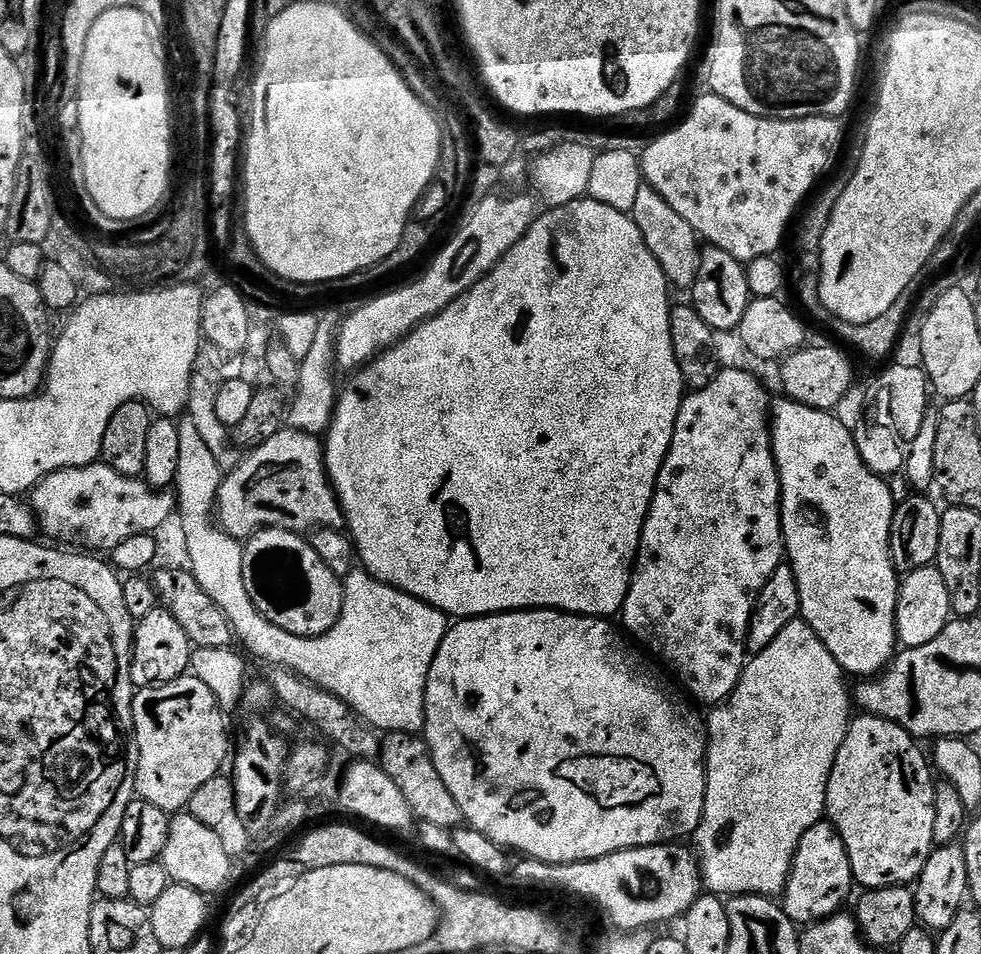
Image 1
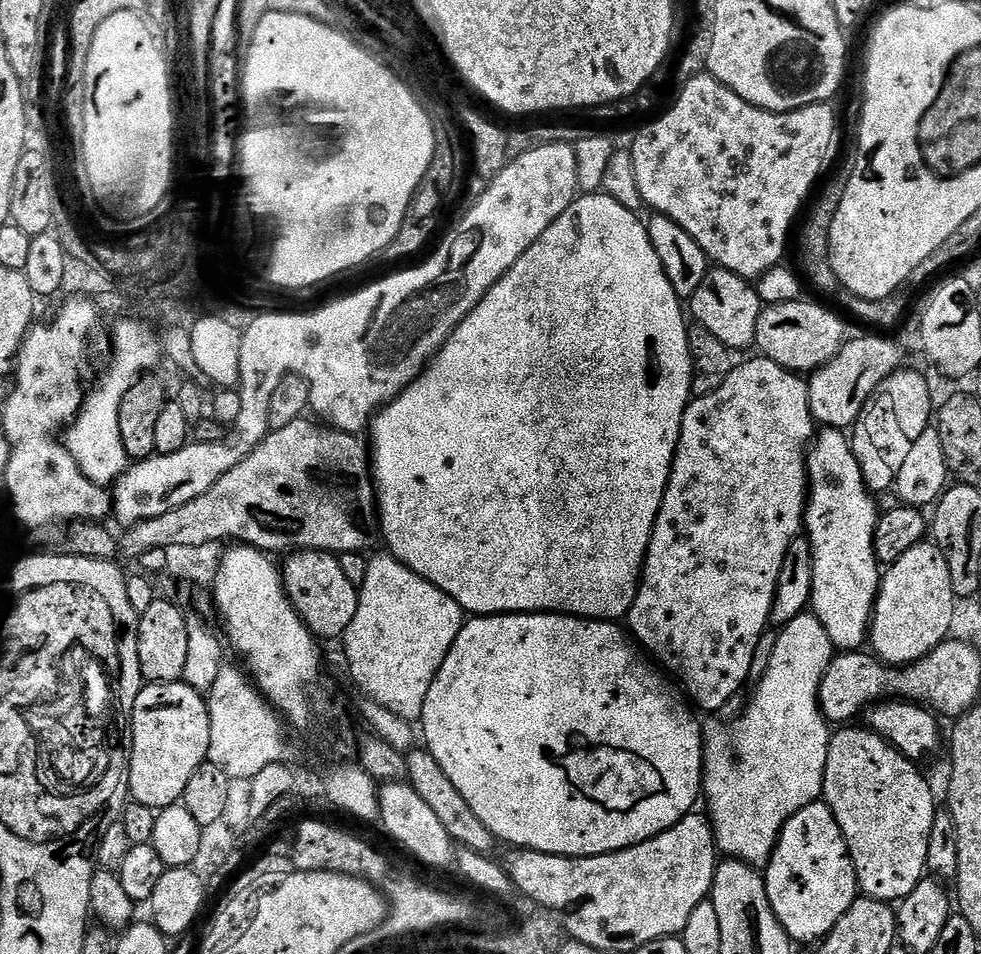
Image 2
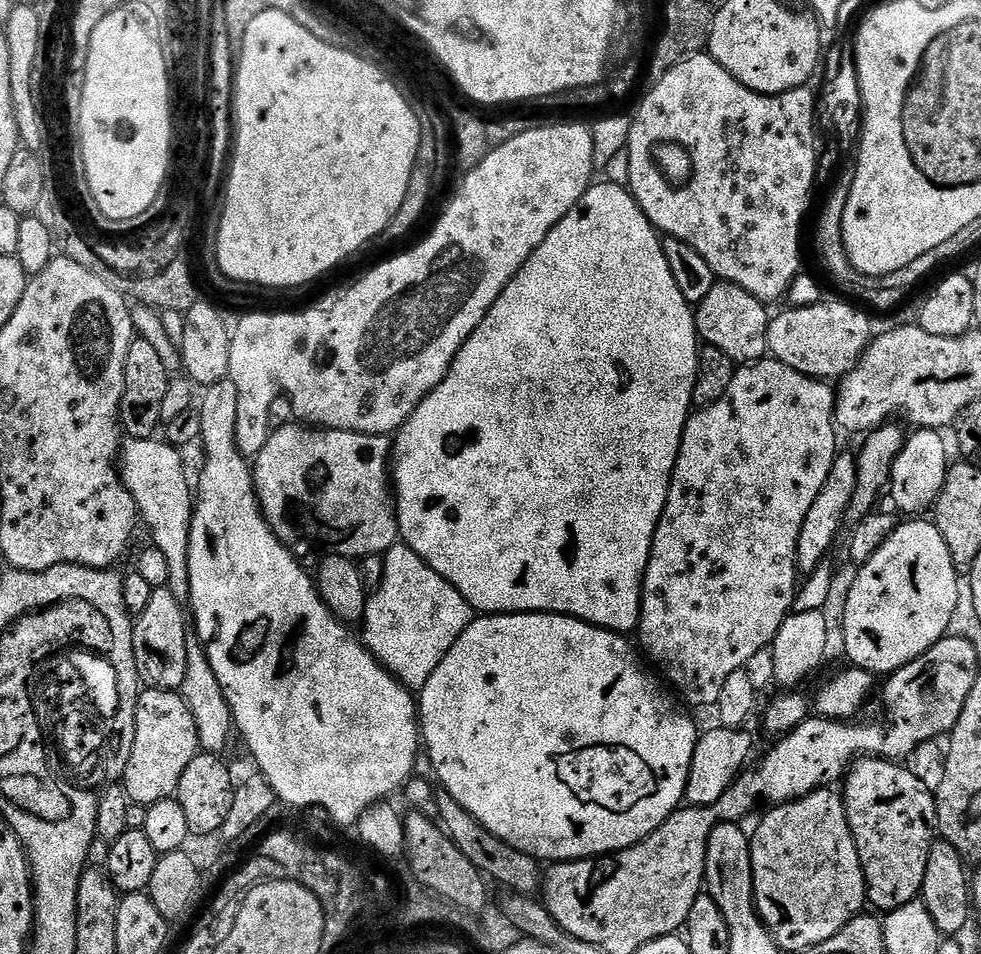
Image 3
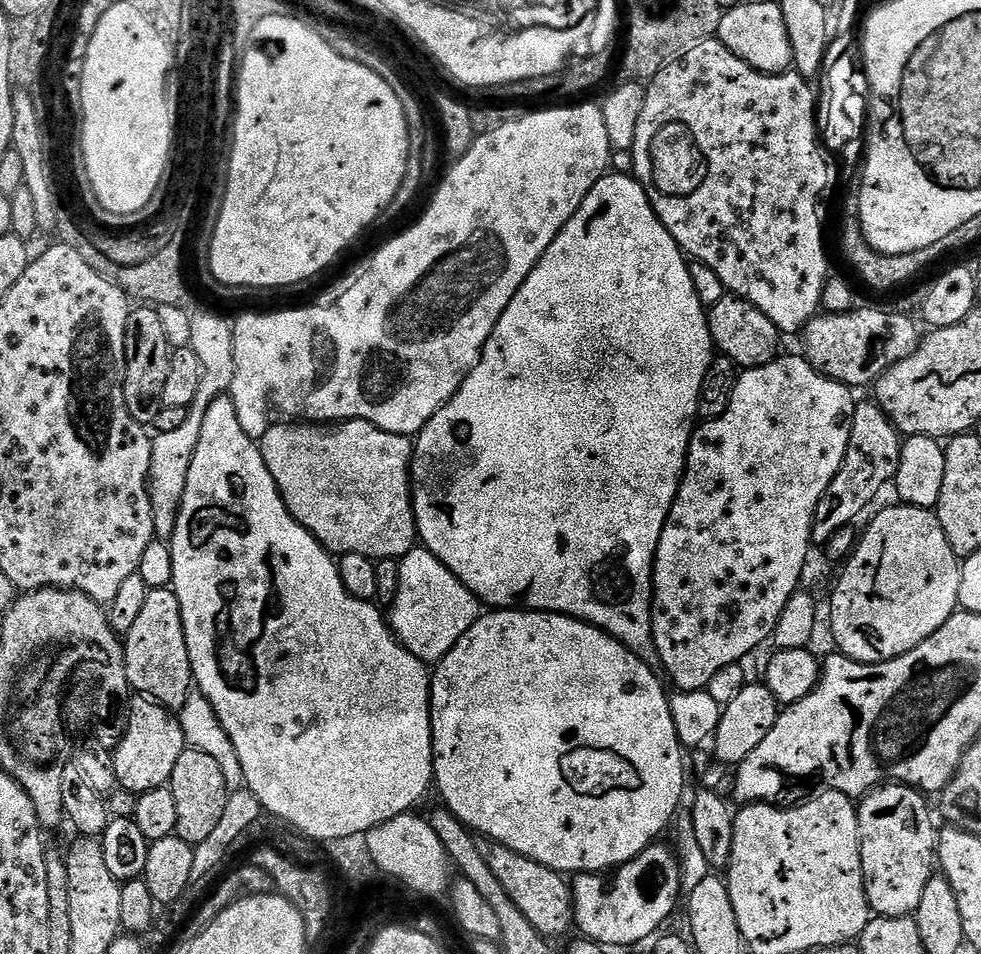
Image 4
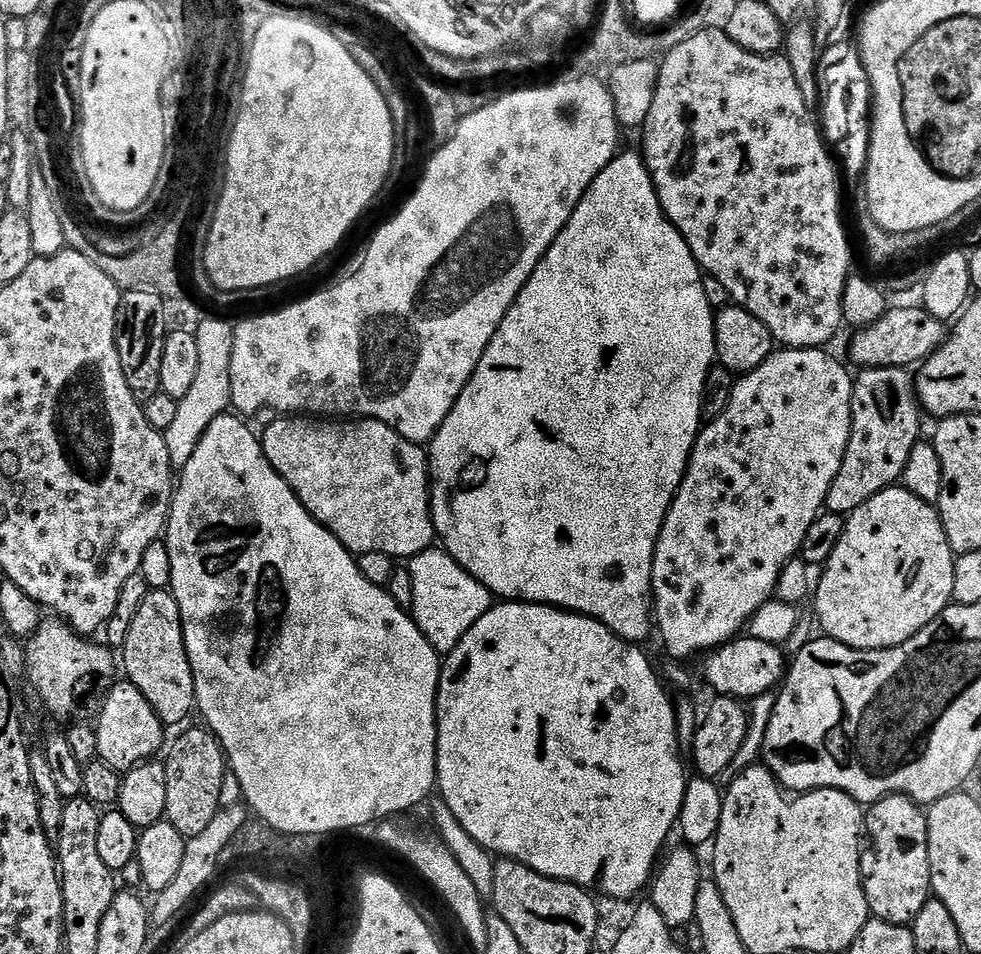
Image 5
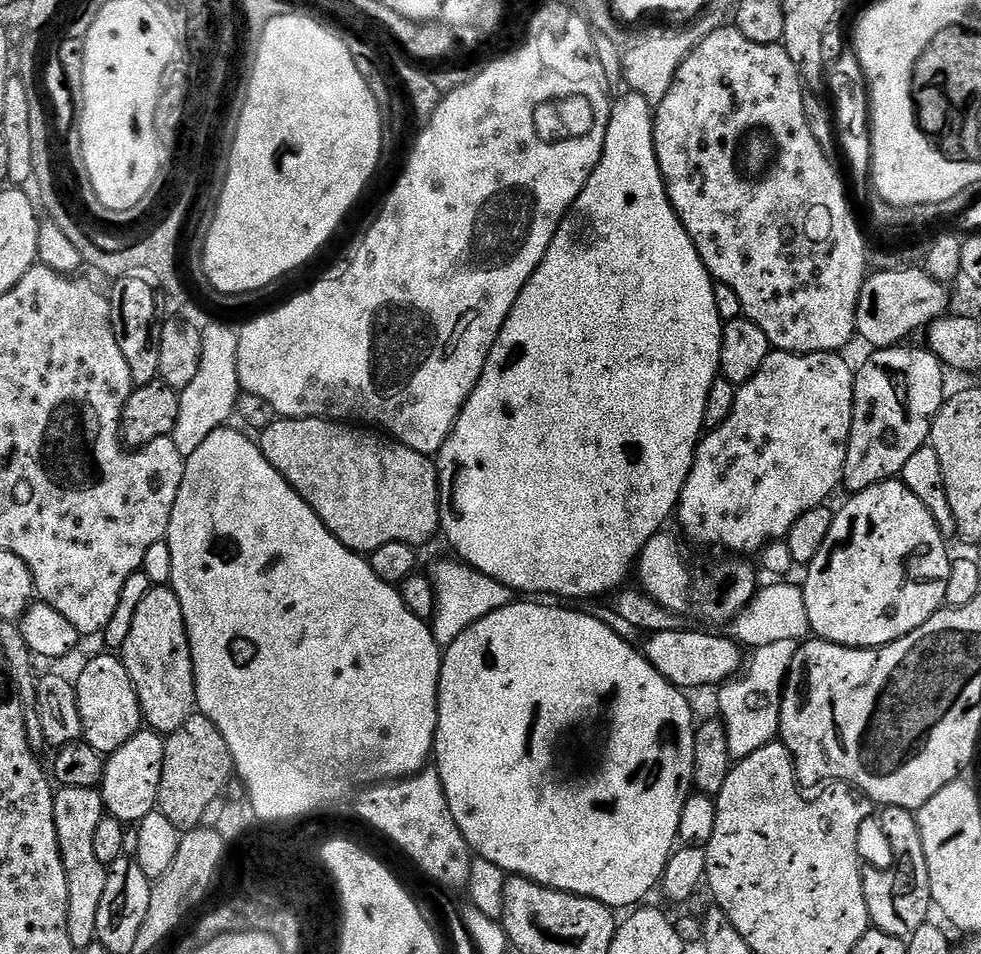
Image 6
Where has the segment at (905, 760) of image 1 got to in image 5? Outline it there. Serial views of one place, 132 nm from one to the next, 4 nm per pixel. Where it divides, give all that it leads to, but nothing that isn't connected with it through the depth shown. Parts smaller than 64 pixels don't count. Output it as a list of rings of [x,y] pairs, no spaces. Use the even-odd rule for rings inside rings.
[[[894,795],[882,798],[878,803],[871,805],[866,812],[866,836],[872,839],[872,852],[865,851],[860,857],[860,878],[864,881],[864,893],[868,903],[869,913],[875,919],[885,920],[891,924],[911,925],[914,918],[918,918],[918,910],[926,906],[926,902],[932,896],[932,883],[930,882],[930,846],[928,845],[928,817],[921,805],[912,801],[909,796]]]

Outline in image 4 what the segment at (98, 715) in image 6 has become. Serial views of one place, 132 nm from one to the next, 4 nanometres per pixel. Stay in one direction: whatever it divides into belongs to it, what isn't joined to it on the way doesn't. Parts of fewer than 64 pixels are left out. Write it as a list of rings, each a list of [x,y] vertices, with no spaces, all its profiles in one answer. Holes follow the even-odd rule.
[[[139,694],[133,695],[126,712],[124,737],[114,748],[113,762],[117,785],[125,788],[127,792],[137,794],[165,787],[171,781],[174,765],[178,758],[182,758],[185,747],[179,719],[155,700]]]

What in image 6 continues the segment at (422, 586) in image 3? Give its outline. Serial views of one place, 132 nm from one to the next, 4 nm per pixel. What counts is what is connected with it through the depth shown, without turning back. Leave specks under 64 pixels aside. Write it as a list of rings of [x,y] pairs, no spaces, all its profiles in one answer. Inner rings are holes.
[[[451,559],[444,560],[430,569],[432,585],[436,591],[436,609],[430,621],[430,636],[441,646],[454,643],[466,630],[470,630],[470,626],[486,618],[486,614],[494,614],[494,610],[502,610],[514,600],[512,589],[502,586],[502,582],[482,574],[459,559]]]

